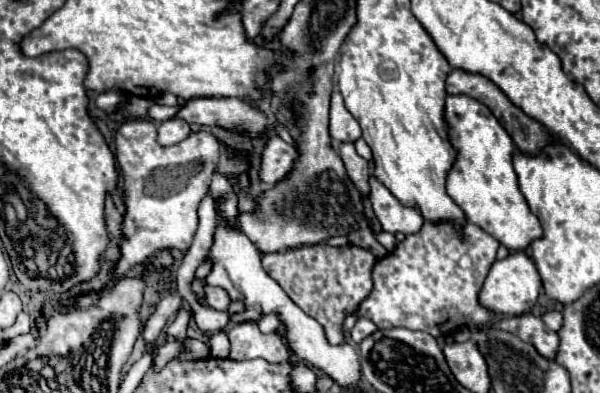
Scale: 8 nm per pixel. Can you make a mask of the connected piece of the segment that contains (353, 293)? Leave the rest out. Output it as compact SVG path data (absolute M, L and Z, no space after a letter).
M326 242L314 246L290 248L276 254L264 254L262 266L264 270L284 288L284 292L314 320L318 320L328 336L330 344L340 344L344 334L340 332L340 324L348 312L354 312L372 290L372 266L376 258L370 250L348 244L342 248L334 248Z

